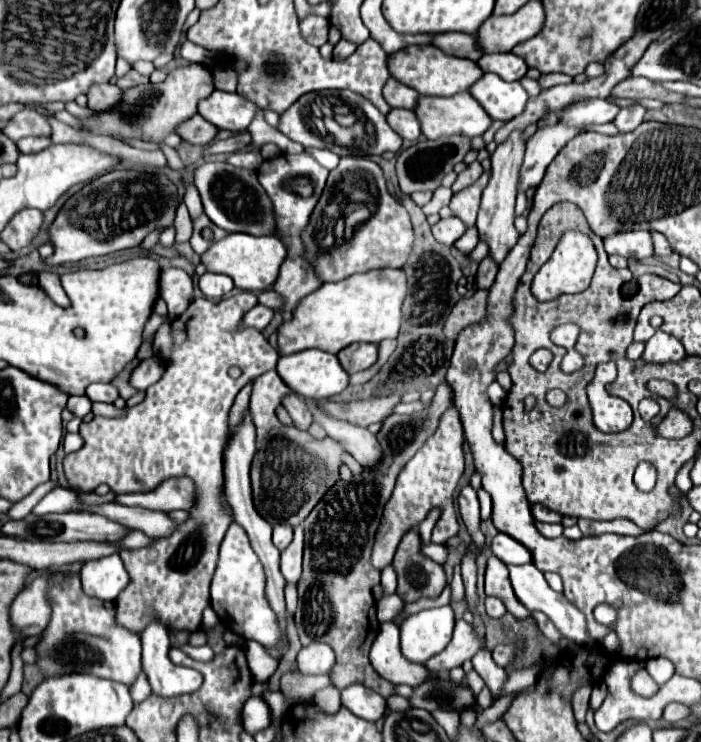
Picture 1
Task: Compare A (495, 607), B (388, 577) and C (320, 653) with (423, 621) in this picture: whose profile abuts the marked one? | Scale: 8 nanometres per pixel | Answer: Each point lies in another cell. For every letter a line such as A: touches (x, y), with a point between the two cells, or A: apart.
A: apart
B: apart
C: apart

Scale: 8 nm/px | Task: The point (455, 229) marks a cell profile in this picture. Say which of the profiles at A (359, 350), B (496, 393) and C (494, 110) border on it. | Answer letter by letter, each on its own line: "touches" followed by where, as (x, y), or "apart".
A: apart
B: apart
C: apart

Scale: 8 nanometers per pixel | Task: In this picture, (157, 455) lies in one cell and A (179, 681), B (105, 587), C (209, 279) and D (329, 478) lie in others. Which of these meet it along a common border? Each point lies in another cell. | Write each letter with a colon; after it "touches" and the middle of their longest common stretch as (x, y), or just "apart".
A: touches (152, 621)
B: touches (127, 575)
C: touches (212, 298)
D: touches (263, 373)

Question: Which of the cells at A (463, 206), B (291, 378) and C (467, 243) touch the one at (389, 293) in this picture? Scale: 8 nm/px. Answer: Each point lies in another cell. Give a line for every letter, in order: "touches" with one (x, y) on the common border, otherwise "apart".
A: apart
B: touches (308, 349)
C: apart

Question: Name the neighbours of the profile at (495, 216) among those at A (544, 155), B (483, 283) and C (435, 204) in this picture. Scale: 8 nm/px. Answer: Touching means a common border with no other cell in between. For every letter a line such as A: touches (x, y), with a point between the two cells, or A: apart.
A: touches (521, 166)
B: touches (493, 260)
C: apart

